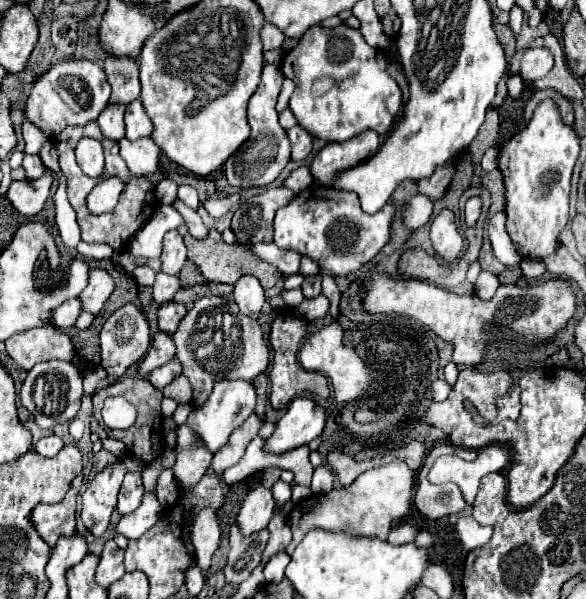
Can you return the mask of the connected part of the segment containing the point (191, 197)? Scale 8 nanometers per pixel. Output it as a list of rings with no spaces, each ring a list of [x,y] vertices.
[[[182,184],[182,186],[178,188],[178,198],[180,198],[180,200],[184,200],[184,202],[186,202],[190,208],[198,208],[198,206],[200,206],[198,194],[196,194],[196,190],[194,190],[192,186]]]

